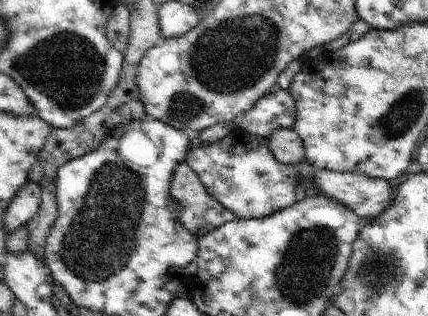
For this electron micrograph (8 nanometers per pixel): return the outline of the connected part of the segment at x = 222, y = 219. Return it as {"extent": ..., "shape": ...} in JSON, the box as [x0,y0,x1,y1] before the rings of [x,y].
{"extent":[169,161,237,238],"shape":[[[185,161],[175,168],[169,192],[179,206],[179,222],[195,238],[207,236],[219,226],[237,219],[236,214],[207,194],[207,189]]]}

